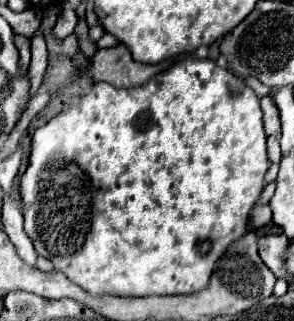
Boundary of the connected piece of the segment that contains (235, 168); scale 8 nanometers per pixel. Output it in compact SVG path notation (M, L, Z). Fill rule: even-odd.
M188 56L176 62L170 70L158 74L154 80L136 88L116 88L108 82L96 82L88 94L72 102L56 118L36 130L32 138L30 162L20 180L24 228L40 256L52 260L56 270L94 296L110 294L122 298L142 298L200 294L210 284L210 274L216 260L248 230L250 210L264 190L264 176L268 168L270 160L266 152L260 98L238 76L230 74L226 68L220 68L216 62Z

